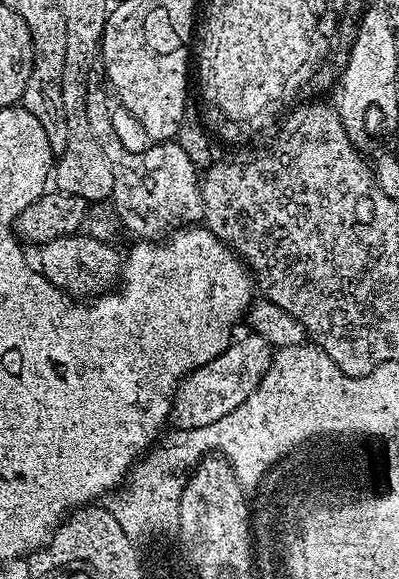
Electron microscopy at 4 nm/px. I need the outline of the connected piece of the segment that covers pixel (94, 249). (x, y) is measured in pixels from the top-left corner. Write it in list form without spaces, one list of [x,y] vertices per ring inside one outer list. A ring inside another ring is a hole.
[[[87,233],[63,235],[39,244],[38,270],[63,291],[73,297],[99,297],[115,288],[122,275],[122,255],[119,255],[103,238],[93,238]]]

